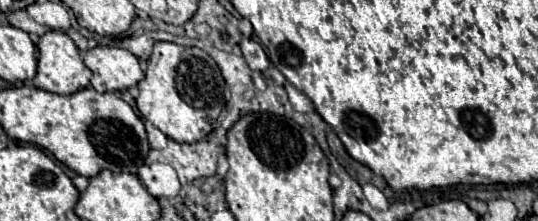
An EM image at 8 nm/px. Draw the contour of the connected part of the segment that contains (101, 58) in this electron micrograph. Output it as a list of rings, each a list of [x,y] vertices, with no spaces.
[[[94,46],[84,54],[84,64],[92,70],[92,86],[98,92],[122,92],[144,78],[138,58],[124,48]]]

